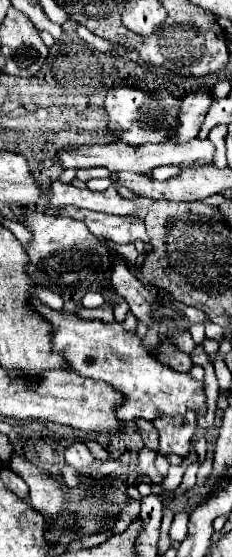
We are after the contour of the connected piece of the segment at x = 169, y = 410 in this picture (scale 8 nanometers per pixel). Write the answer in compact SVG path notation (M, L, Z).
M32 297L32 305L44 319L52 323L54 351L60 351L64 355L72 371L78 371L80 375L90 379L106 381L126 397L126 401L116 411L122 421L134 421L134 419L154 421L156 415L174 417L174 415L184 415L186 411L204 415L208 411L204 383L192 379L190 373L178 373L172 367L150 357L140 337L130 335L122 323L116 321L104 323L98 319L86 321L74 313L54 311L42 305L38 297Z

